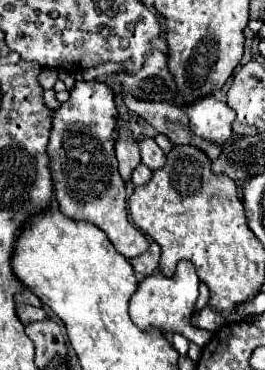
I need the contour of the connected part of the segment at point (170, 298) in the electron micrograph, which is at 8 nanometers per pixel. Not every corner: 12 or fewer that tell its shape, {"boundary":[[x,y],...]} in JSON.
{"boundary":[[198,275],[140,281],[130,319],[142,331],[180,333],[204,347],[214,334],[190,324]]}

